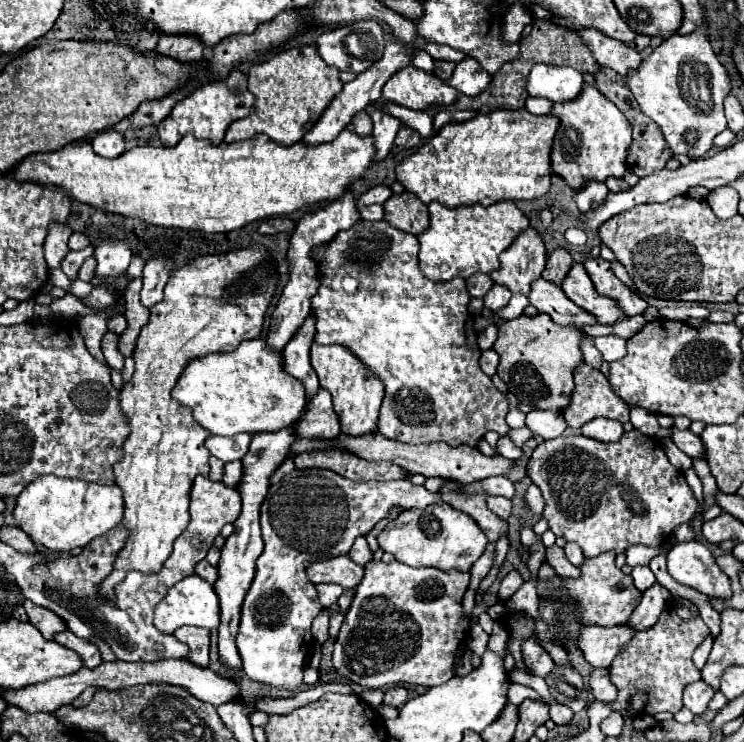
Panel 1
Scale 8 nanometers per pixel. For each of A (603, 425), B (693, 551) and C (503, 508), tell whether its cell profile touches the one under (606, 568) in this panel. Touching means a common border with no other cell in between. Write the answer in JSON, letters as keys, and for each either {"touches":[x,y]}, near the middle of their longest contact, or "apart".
{"A":"apart","B":"apart","C":"apart"}

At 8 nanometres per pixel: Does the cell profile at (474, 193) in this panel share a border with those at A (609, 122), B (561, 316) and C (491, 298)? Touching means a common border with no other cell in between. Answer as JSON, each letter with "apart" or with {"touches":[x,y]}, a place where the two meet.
{"A":{"touches":[553,141]},"B":"apart","C":"apart"}

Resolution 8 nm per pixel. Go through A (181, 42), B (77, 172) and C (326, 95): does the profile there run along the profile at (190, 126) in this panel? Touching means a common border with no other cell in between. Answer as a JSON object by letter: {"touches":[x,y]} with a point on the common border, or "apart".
{"A":"apart","B":{"touches":[195,137]},"C":{"touches":[248,113]}}

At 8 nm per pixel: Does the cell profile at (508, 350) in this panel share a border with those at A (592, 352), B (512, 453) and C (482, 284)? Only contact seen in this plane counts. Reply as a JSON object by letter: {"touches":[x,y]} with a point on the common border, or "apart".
{"A":{"touches":[580,349]},"B":"apart","C":"apart"}

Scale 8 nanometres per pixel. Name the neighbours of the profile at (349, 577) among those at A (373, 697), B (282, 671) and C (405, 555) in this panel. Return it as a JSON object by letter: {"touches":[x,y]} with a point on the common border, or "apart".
{"A":"apart","B":{"touches":[320,561]},"C":"apart"}

